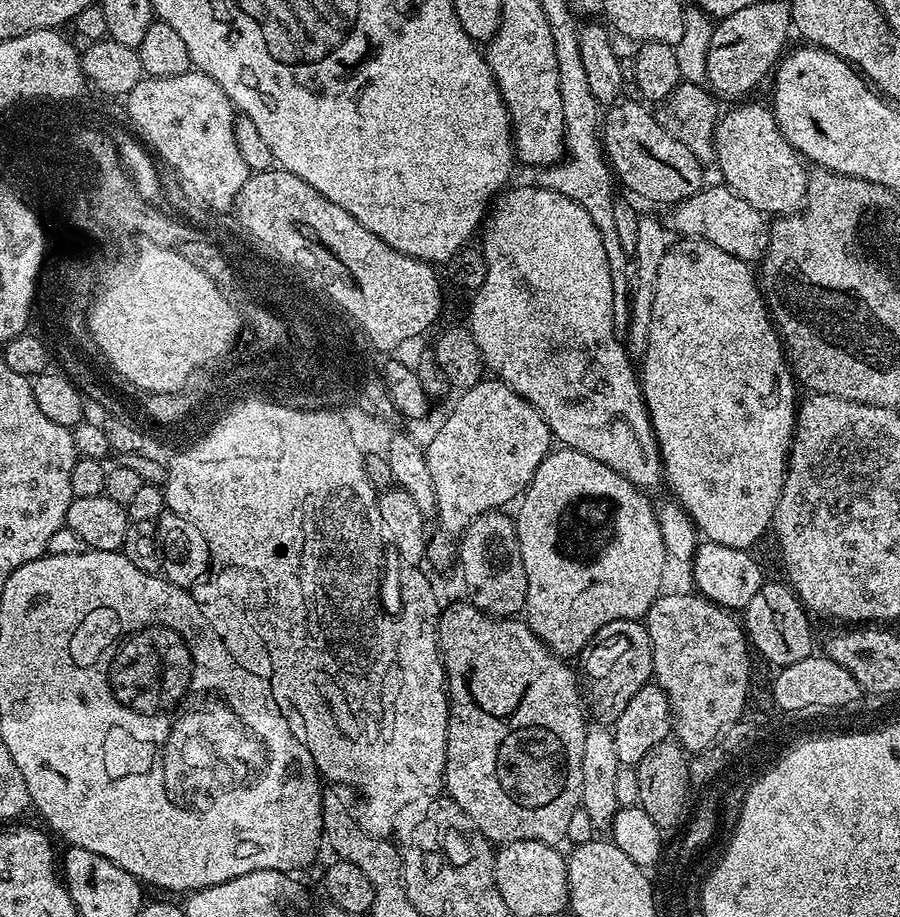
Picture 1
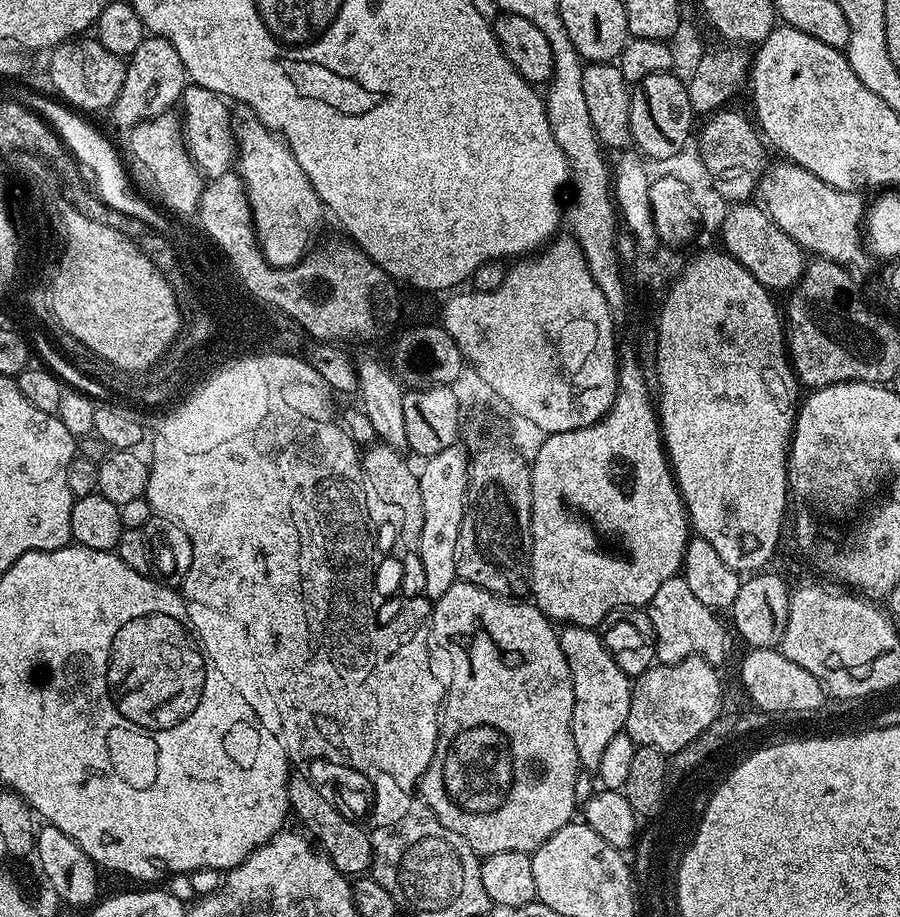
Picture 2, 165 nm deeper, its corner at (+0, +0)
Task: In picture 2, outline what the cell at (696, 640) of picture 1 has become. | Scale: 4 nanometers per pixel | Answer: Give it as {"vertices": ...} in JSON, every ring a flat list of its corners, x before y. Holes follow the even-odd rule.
{"vertices":[[677,574,662,582,654,598,647,604,646,611,650,622,654,622,656,658,659,663,673,664,691,656,701,656,711,664,723,665,723,660,732,648,733,637,730,635,729,625,724,625,713,609,702,606,702,602,694,598,694,593,690,591,690,586,686,586,683,575]]}

